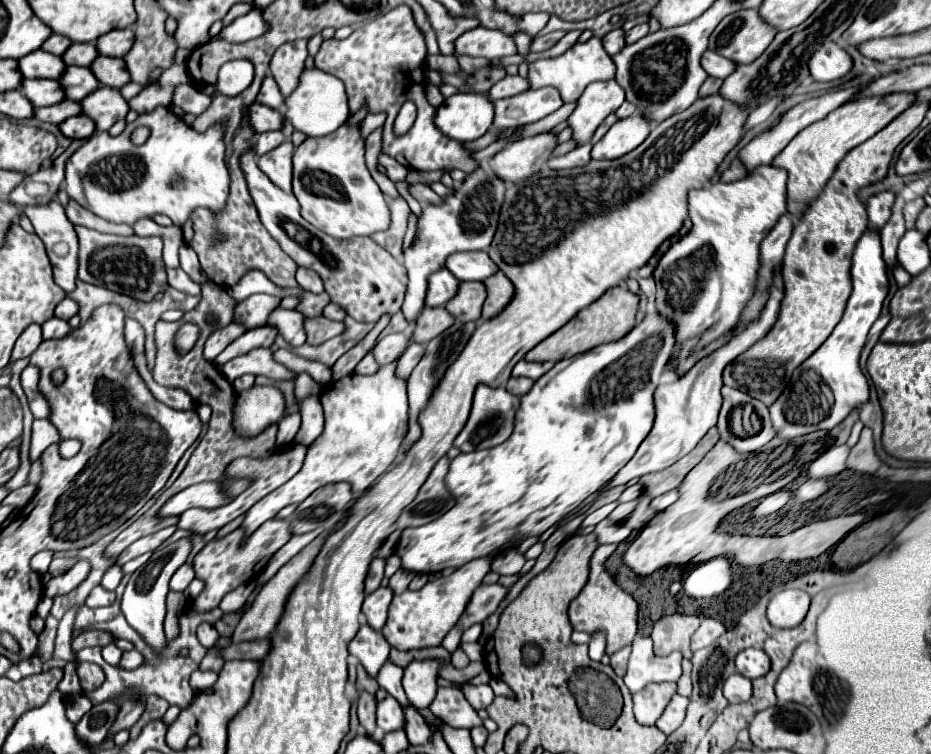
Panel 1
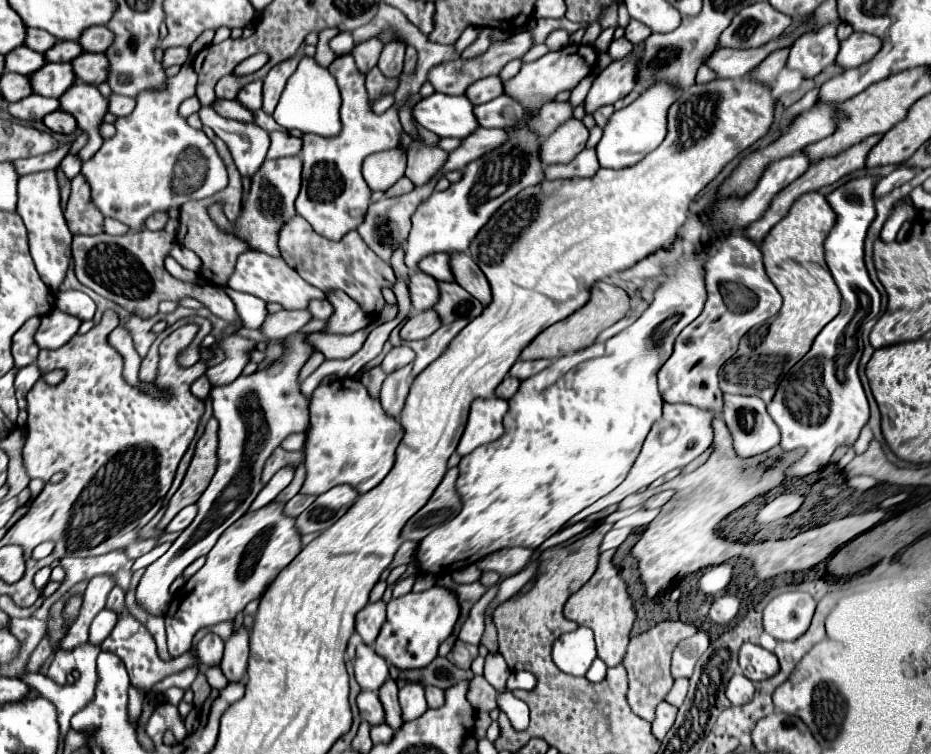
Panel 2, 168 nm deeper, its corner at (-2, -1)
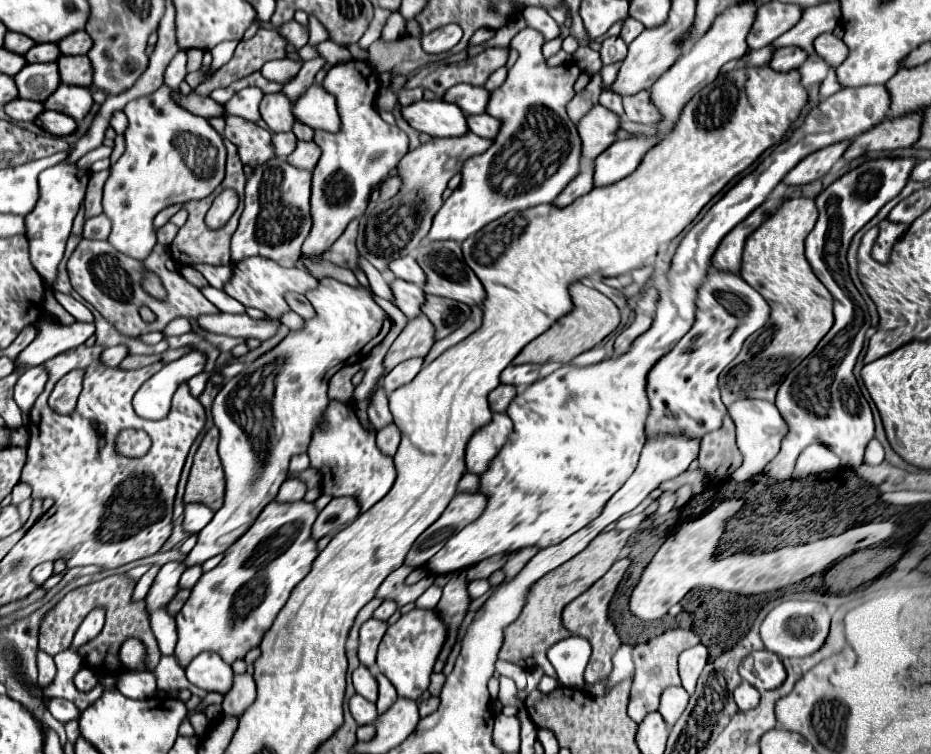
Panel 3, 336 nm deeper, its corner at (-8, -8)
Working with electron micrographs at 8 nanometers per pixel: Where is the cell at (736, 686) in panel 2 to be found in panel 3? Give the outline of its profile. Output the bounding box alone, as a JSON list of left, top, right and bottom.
[733,681,759,711]

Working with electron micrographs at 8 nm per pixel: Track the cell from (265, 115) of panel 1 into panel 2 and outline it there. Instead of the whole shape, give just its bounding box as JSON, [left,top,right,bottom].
[211,98,253,122]

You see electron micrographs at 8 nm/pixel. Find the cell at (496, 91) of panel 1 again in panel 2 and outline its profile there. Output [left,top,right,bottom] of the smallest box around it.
[465,76,503,106]

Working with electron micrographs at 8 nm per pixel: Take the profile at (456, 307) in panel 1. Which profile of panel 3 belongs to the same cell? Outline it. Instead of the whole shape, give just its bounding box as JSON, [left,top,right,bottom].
[421,295,471,339]

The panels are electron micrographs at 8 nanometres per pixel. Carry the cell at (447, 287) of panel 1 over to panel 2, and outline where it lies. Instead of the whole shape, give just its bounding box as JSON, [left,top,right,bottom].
[409,272,437,312]

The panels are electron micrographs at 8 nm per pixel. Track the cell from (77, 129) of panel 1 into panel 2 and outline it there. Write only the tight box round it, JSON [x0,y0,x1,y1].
[43,110,77,134]

